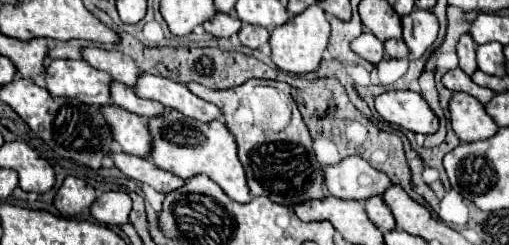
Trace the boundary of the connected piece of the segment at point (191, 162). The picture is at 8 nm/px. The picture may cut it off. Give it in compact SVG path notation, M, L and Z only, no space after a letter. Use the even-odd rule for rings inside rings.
M166 111L166 115L150 119L150 133L152 133L152 161L182 179L192 179L196 175L208 175L214 179L224 193L238 201L248 203L252 199L244 167L236 153L234 135L226 129L224 123L196 123L196 119L188 119L178 115L178 111Z

